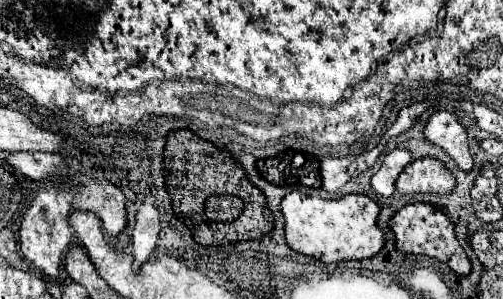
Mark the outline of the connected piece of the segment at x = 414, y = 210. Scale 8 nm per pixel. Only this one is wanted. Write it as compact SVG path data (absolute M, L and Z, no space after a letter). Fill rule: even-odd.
M425 203L405 205L389 221L389 227L395 235L395 247L397 247L399 253L429 255L429 257L435 257L435 259L443 259L461 277L471 271L471 263L465 257L465 251L461 249L461 245L459 245L459 241L453 233L453 225L451 225L449 217L445 217L445 213L441 213L439 209L433 209L433 205L425 205Z

